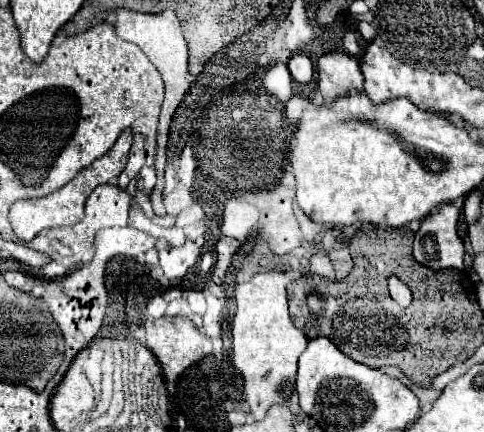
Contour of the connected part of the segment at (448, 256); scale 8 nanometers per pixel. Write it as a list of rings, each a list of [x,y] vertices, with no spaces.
[[[443,204],[437,210],[433,210],[433,214],[429,214],[429,218],[425,218],[421,222],[421,228],[415,234],[415,242],[413,242],[413,258],[419,264],[423,264],[431,270],[463,270],[465,244],[457,232],[459,216],[461,216],[461,212],[453,204]]]

